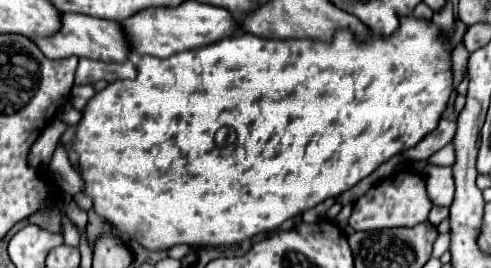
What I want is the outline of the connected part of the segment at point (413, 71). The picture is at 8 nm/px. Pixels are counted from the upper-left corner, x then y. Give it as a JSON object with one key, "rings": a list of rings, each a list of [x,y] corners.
{"rings":[[[401,17],[401,27],[387,39],[373,35],[369,41],[355,41],[349,31],[335,33],[333,43],[321,41],[279,41],[253,37],[251,33],[241,33],[237,37],[227,37],[219,43],[183,51],[169,59],[159,59],[143,55],[137,61],[137,77],[109,83],[103,91],[95,93],[83,109],[81,121],[77,123],[75,139],[71,151],[77,153],[77,171],[85,183],[83,193],[93,199],[95,213],[111,223],[121,235],[127,235],[131,241],[139,243],[147,251],[171,249],[179,243],[199,245],[199,247],[223,247],[235,245],[245,239],[251,239],[263,231],[277,229],[289,217],[295,217],[327,197],[337,197],[343,191],[351,189],[363,177],[373,173],[383,161],[393,155],[417,145],[421,137],[437,127],[437,119],[445,111],[449,95],[453,91],[451,75],[451,55],[449,41],[439,41],[439,29],[433,23]]]}

